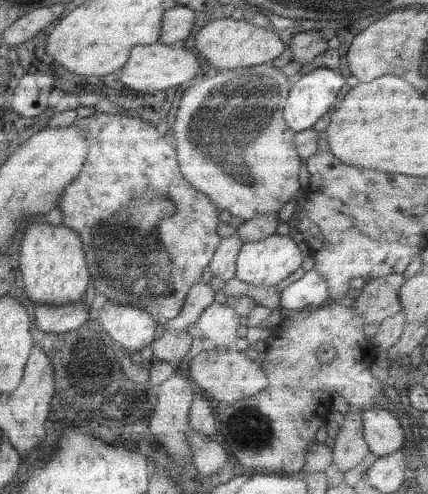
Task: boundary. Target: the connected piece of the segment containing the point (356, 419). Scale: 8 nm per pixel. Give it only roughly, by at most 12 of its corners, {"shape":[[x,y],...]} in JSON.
{"shape":[[349,405],[334,438],[332,462],[345,472],[368,453],[362,410]]}

